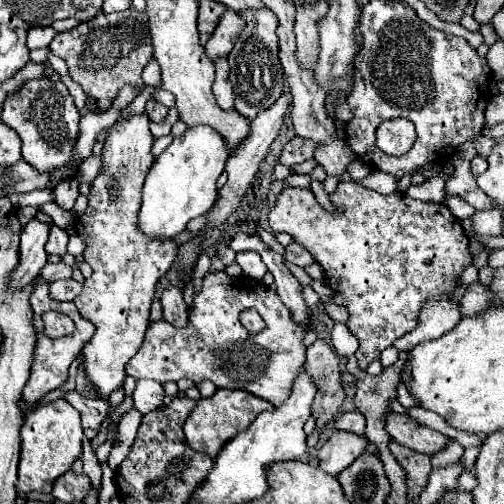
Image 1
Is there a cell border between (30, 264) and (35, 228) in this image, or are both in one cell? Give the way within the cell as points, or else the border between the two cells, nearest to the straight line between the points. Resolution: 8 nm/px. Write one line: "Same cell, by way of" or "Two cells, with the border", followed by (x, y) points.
Same cell, by way of (24, 255)

